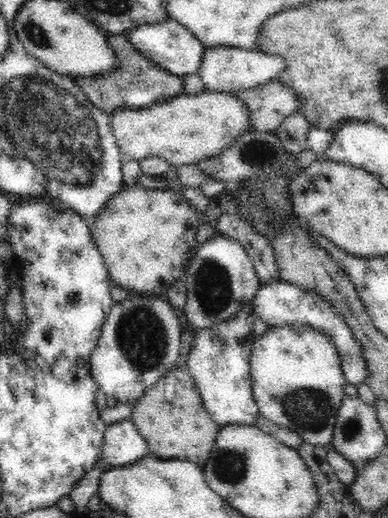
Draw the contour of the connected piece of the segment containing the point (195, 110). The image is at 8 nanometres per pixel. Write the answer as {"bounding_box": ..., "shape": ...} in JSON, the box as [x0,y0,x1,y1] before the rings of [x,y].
{"bounding_box":[108,91,251,167],"shape":[[[216,91],[185,93],[141,110],[119,110],[108,115],[124,160],[158,156],[177,167],[217,156],[241,134],[251,131],[249,104],[234,94]]]}

